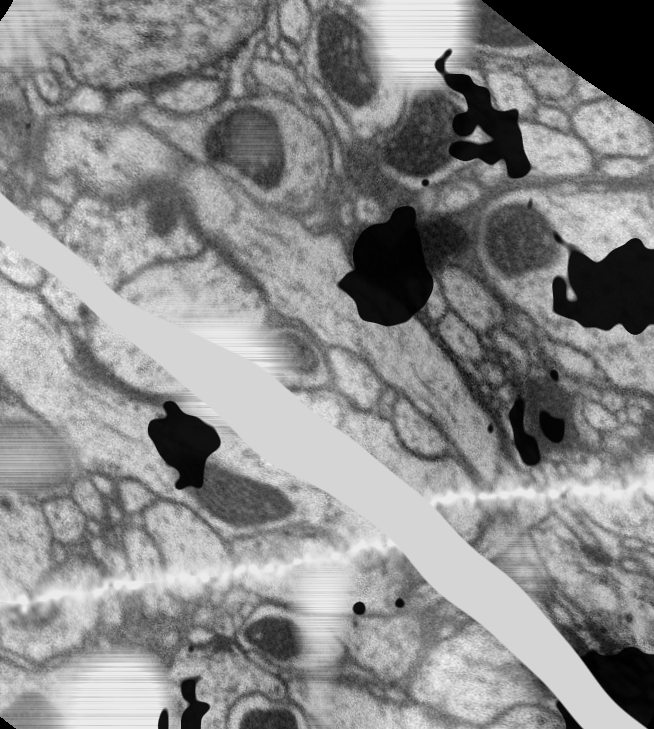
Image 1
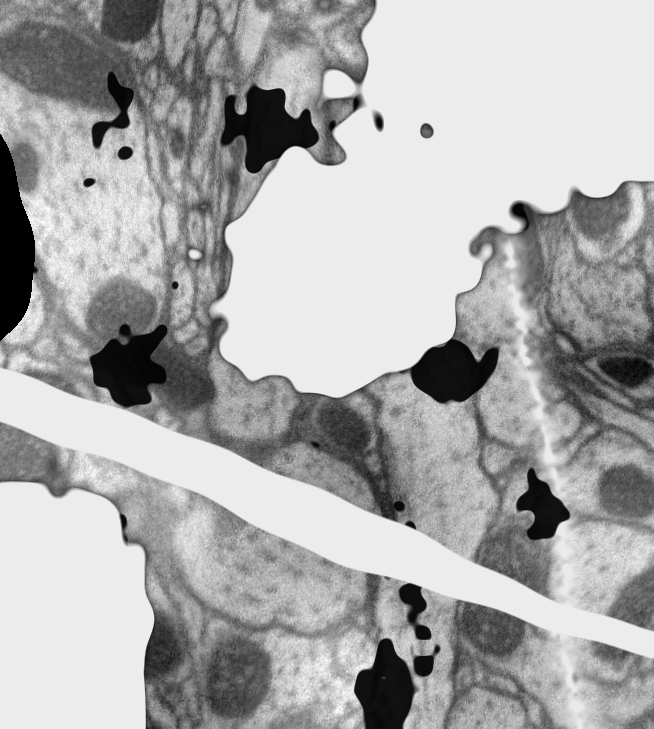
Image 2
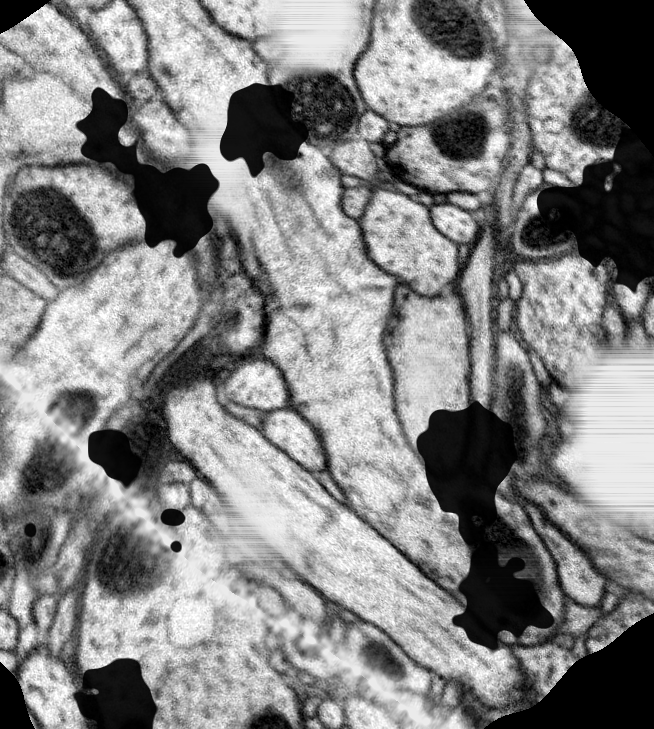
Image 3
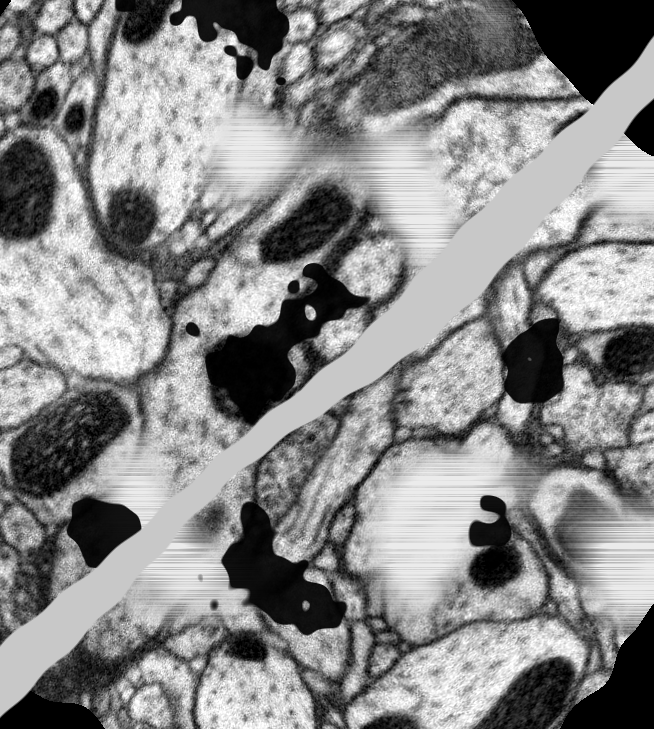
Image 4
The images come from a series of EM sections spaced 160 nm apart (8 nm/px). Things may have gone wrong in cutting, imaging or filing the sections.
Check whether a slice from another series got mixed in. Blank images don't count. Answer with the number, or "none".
none

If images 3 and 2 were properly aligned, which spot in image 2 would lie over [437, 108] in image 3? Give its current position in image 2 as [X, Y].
[615, 529]

